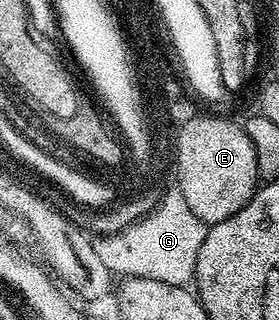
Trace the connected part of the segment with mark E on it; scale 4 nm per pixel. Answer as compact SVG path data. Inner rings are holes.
M208 115L206 120L194 121L188 125L181 137L180 153L174 157L174 164L176 177L180 180L178 191L186 199L190 211L194 211L194 215L198 215L198 219L208 227L222 223L230 219L230 215L242 211L242 207L250 203L258 188L254 143L251 142L245 126L228 117Z

